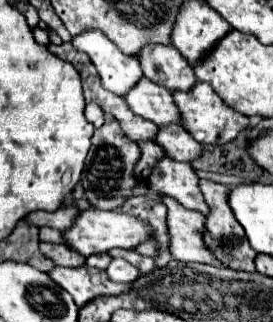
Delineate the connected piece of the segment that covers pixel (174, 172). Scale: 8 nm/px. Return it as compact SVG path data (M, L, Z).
M164 158L150 174L148 186L158 190L164 196L178 200L184 208L196 210L200 214L210 214L208 204L198 188L198 176L186 162L174 162L172 158Z

